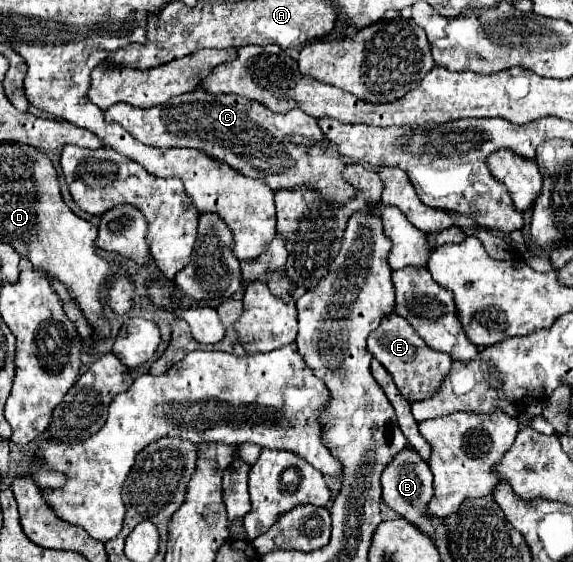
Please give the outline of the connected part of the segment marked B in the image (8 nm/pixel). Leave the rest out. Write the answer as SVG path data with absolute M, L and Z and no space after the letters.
M405 447L403 451L399 451L393 457L393 463L389 463L389 467L381 473L381 485L383 485L383 501L387 503L387 507L391 507L403 519L419 527L425 535L433 537L435 521L429 519L429 515L423 515L427 509L427 503L433 497L433 475L429 465L417 455L417 451L413 451L411 447Z

